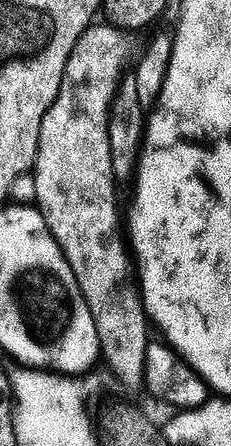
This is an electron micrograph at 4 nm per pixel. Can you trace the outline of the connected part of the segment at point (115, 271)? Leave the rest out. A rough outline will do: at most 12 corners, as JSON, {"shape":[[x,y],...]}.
{"shape":[[92,24],[47,112],[35,197],[142,390],[147,308],[110,154],[127,41]]}

